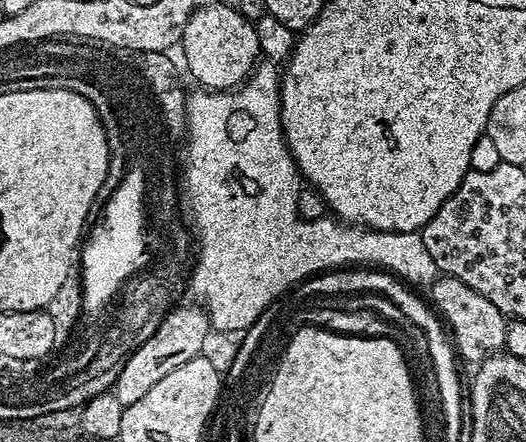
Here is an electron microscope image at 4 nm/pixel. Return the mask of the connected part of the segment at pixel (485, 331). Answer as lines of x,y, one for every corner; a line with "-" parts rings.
440,275
435,283
430,285
431,300
439,307
441,315
447,319
446,327
453,337
454,350
460,357
474,362
482,362
489,356
496,355
506,345
508,317
504,316
485,294
473,290
452,276

